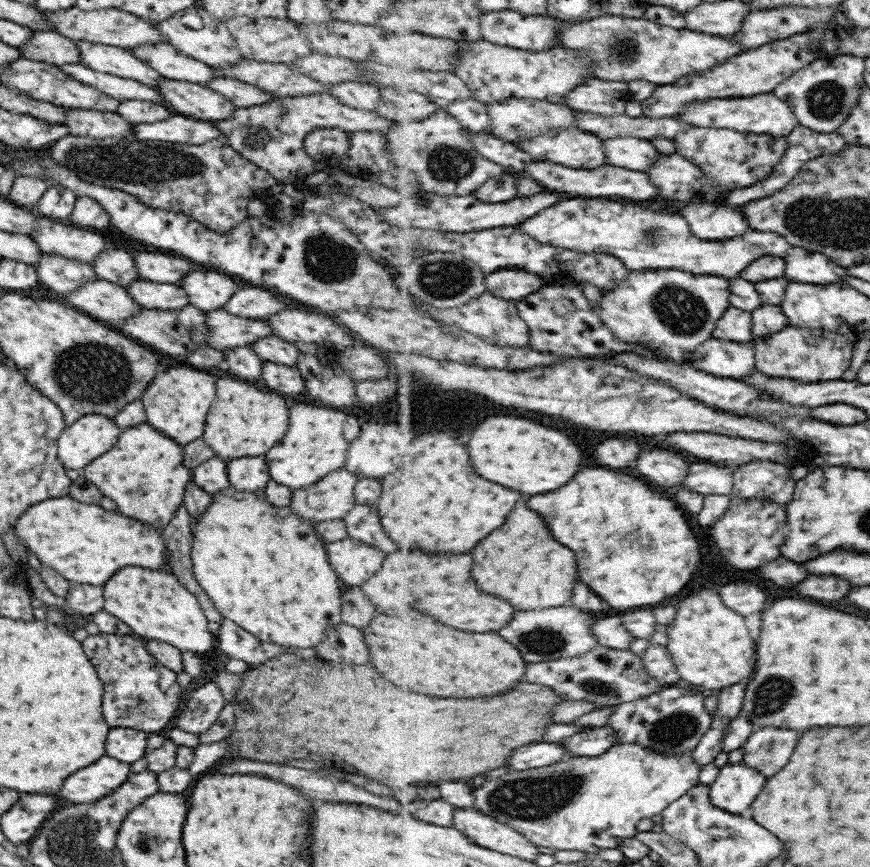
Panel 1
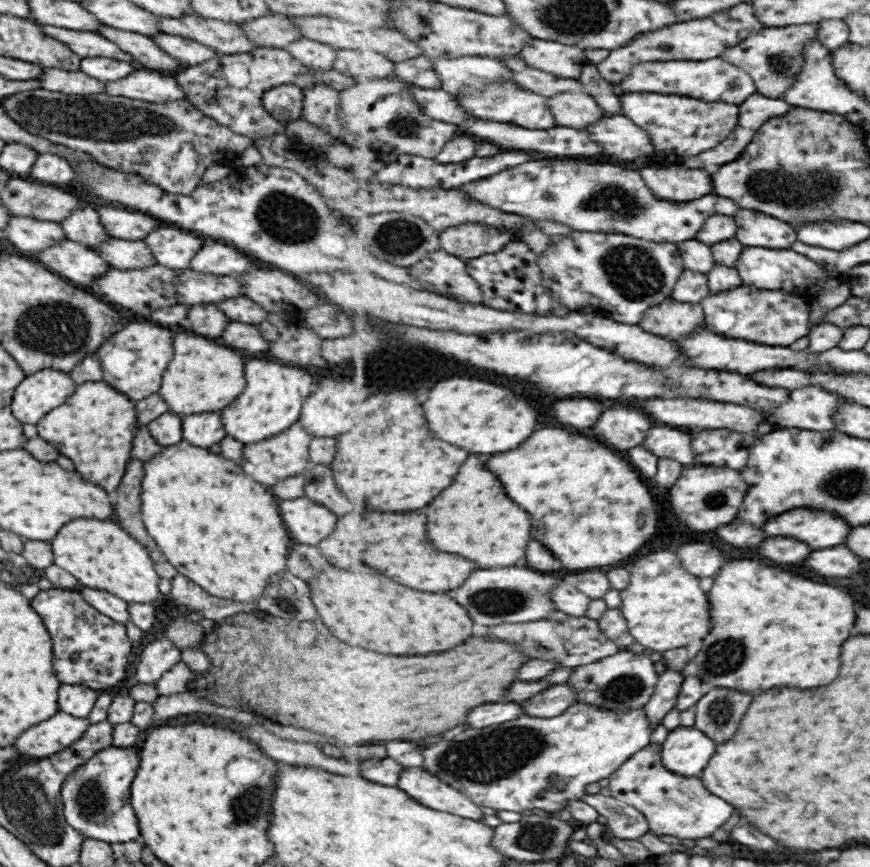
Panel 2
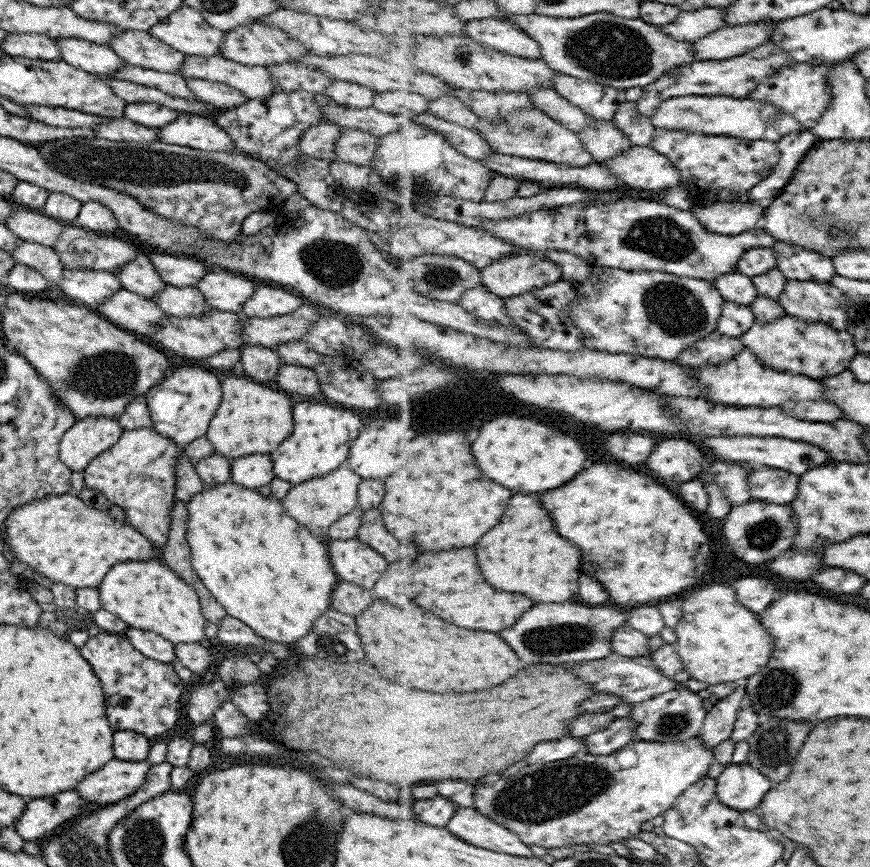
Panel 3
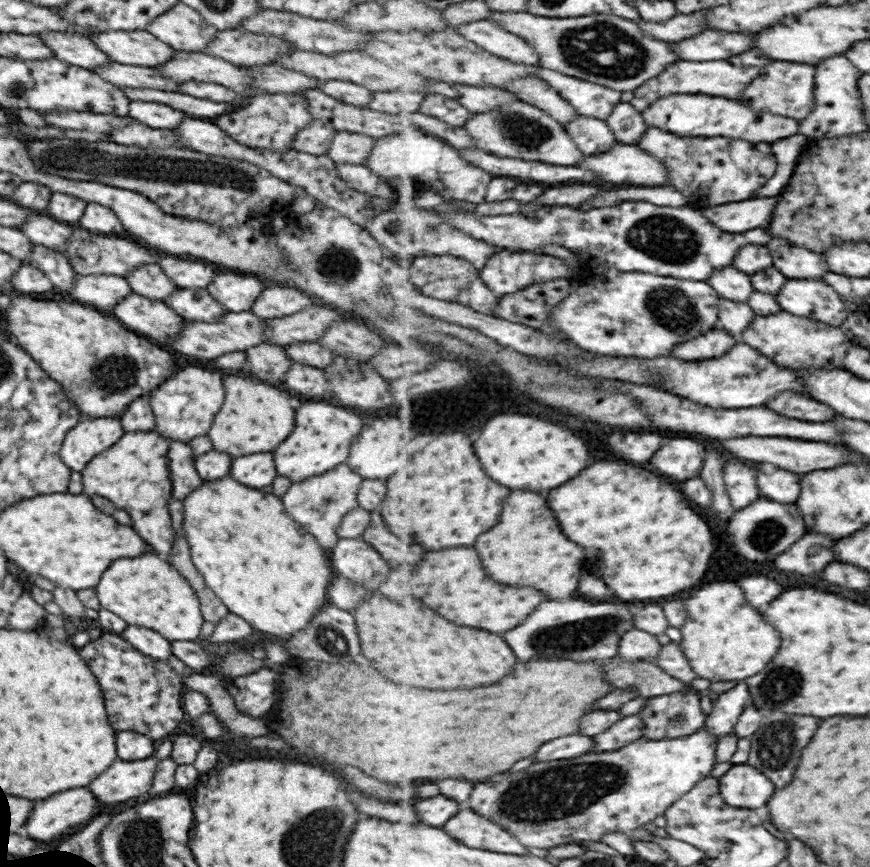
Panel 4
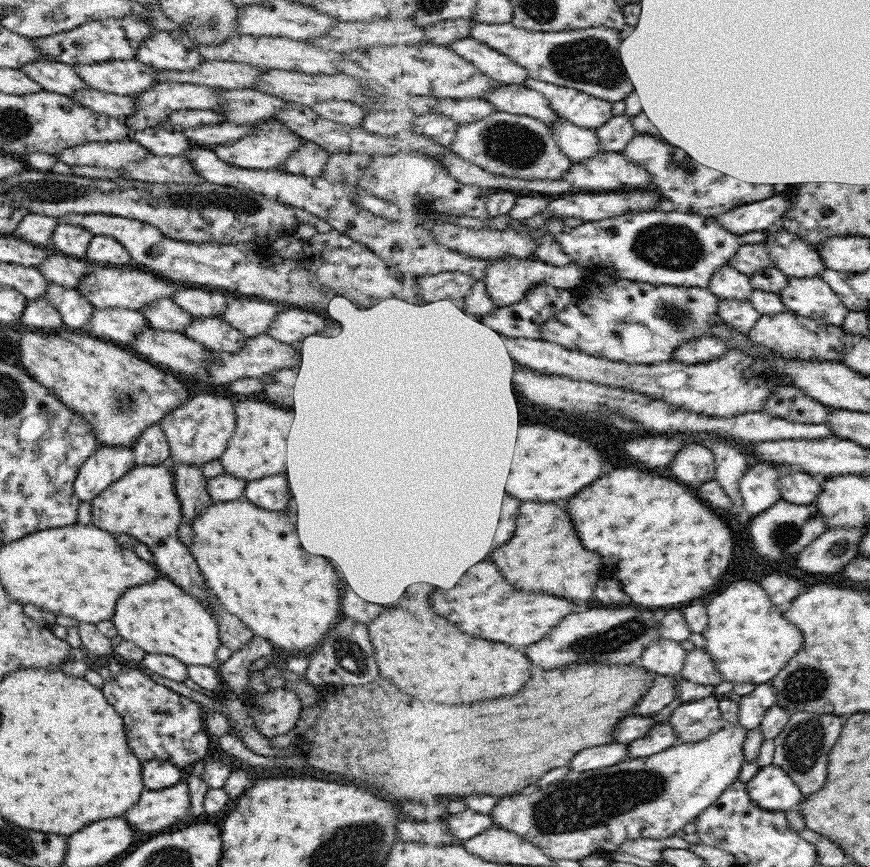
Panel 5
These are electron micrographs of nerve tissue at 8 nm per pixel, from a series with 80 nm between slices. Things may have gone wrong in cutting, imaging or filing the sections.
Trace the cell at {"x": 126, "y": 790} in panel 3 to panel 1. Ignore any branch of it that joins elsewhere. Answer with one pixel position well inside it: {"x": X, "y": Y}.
{"x": 96, "y": 782}

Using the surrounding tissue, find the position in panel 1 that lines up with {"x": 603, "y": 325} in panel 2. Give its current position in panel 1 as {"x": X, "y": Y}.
{"x": 648, "y": 362}

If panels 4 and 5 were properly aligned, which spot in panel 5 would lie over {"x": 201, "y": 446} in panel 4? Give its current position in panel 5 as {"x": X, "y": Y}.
{"x": 213, "y": 472}

